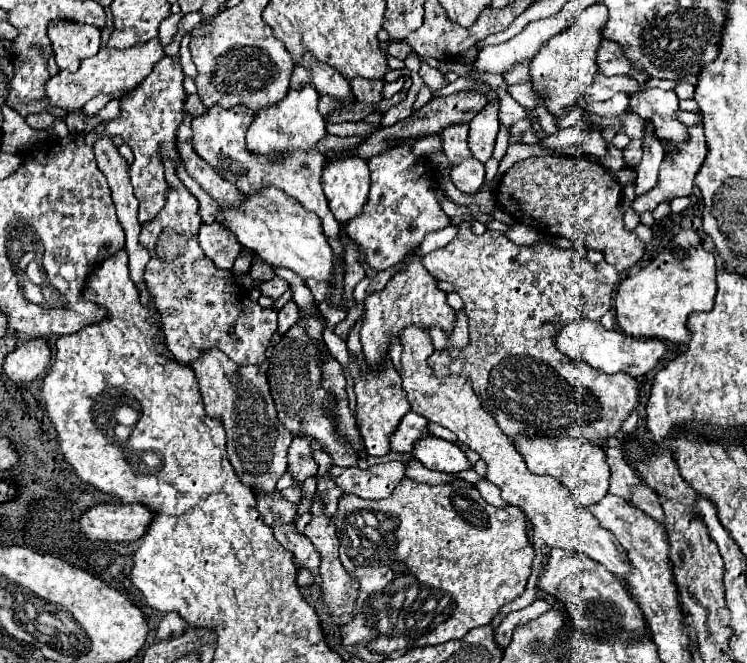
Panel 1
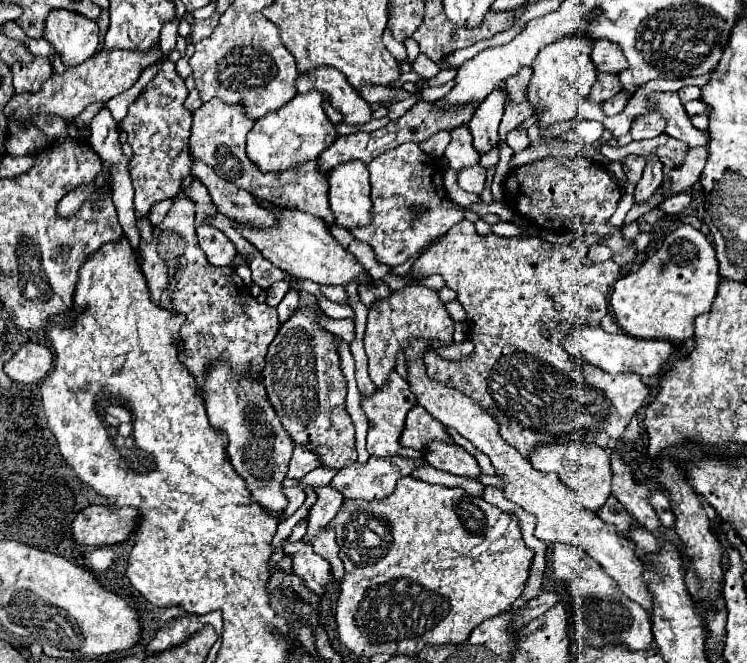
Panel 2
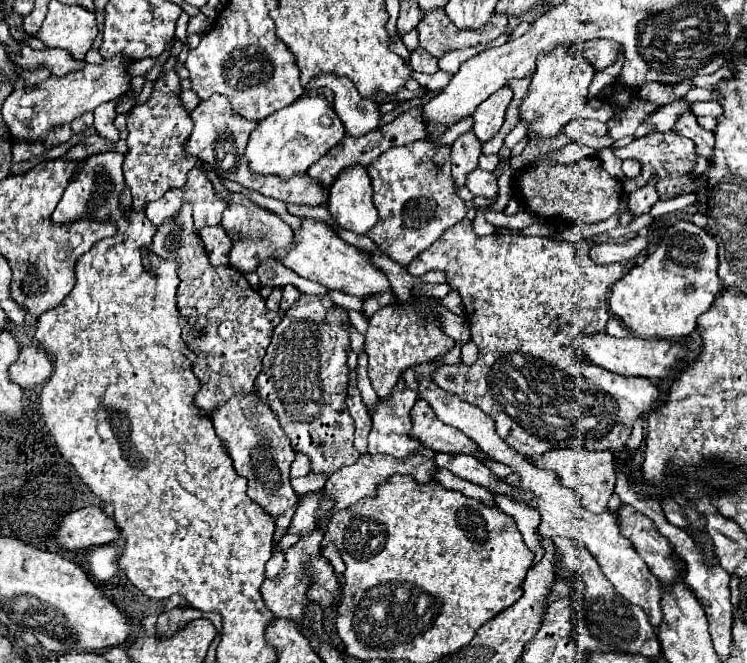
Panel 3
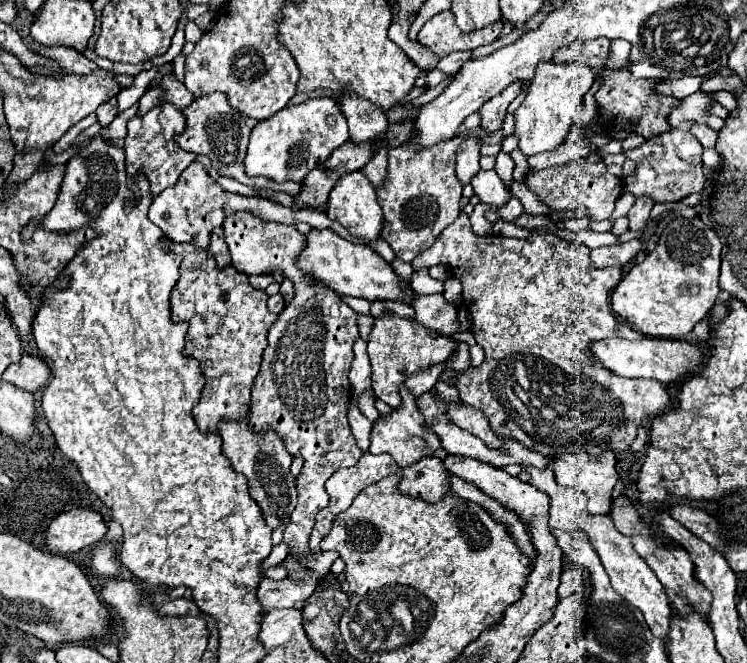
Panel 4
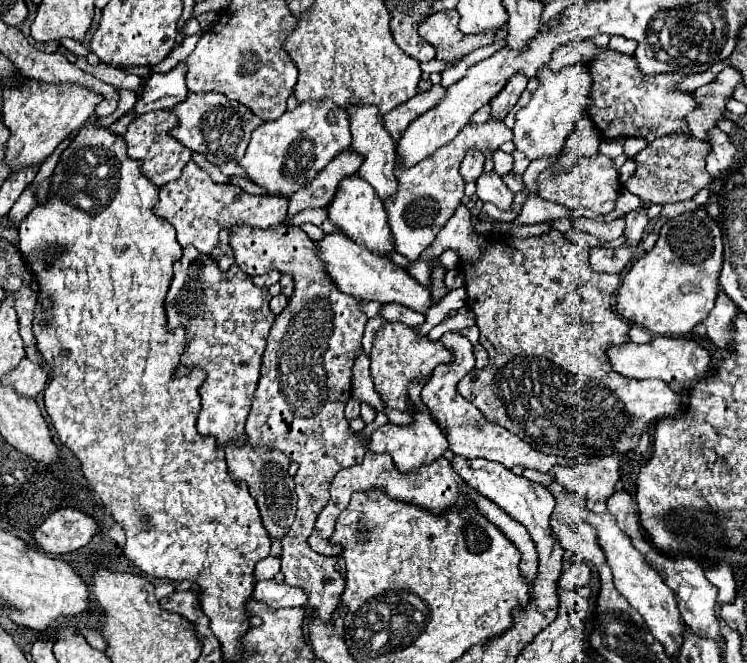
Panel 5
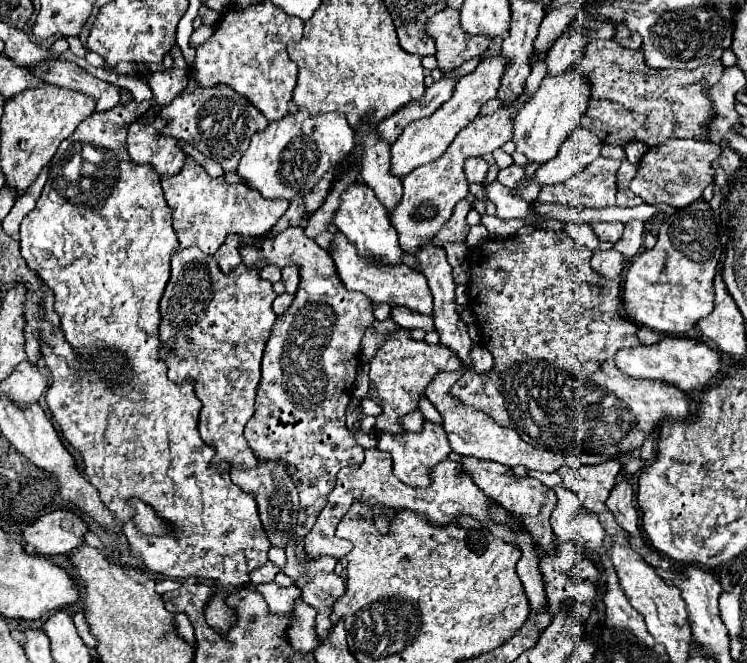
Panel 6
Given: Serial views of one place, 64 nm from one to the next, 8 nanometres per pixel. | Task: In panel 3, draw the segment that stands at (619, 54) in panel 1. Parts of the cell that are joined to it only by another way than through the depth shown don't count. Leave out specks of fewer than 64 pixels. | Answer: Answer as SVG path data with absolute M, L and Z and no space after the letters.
M588 40L588 42L574 44L572 50L582 52L588 58L588 62L594 66L594 70L604 70L606 66L616 62L618 44L608 40Z

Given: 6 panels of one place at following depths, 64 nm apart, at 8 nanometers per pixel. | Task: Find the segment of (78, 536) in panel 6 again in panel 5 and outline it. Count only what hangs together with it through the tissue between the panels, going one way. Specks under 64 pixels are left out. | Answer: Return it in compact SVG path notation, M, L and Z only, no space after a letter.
M64 508L50 514L34 530L34 542L46 554L62 556L66 552L86 546L94 534L96 534L94 518L86 516L80 510Z

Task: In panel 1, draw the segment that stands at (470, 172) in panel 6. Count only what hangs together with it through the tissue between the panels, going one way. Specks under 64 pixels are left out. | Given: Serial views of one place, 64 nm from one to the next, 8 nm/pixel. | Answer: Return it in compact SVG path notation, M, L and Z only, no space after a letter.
M454 124L440 132L444 140L444 154L452 166L462 162L462 158L472 158L468 146L468 124Z

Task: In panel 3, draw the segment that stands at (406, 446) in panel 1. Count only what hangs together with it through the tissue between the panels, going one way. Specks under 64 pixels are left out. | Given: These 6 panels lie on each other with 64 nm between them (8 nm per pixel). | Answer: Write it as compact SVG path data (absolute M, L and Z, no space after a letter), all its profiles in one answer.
M418 398L412 408L412 422L414 426L410 434L422 440L426 448L432 448L436 452L446 452L446 454L458 450L458 454L472 454L480 462L484 460L494 462L494 458L490 458L488 454L482 454L478 444L466 440L466 436L460 430L454 430L446 426L442 420L438 420L434 410L430 410L430 404L422 398Z

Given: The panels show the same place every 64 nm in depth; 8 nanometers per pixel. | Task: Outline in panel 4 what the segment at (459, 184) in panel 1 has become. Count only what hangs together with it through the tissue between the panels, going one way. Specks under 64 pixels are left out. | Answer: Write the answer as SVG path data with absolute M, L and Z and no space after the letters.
M480 170L472 182L476 196L486 202L486 204L494 204L494 206L504 206L510 200L510 190L504 186L504 182L498 178L498 174L494 170Z

